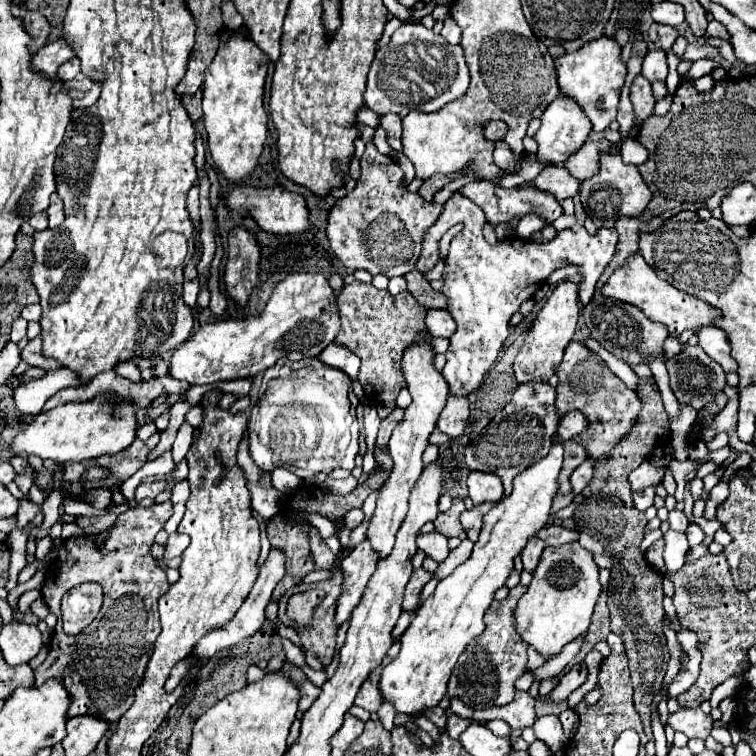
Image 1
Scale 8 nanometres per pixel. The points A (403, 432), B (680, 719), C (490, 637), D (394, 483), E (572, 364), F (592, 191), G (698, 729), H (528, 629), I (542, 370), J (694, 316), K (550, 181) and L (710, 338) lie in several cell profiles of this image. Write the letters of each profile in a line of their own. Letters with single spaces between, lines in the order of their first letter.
A D
B G
C
E
F
H
I
J
K
L

